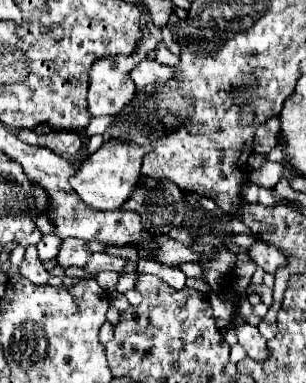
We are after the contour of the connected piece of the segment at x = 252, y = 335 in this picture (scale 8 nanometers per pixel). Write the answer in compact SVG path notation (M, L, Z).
M239 324L235 328L235 332L237 332L237 338L239 338L239 344L247 350L247 356L251 360L263 362L269 356L267 340L259 334L259 330L255 326L251 326L251 324Z

